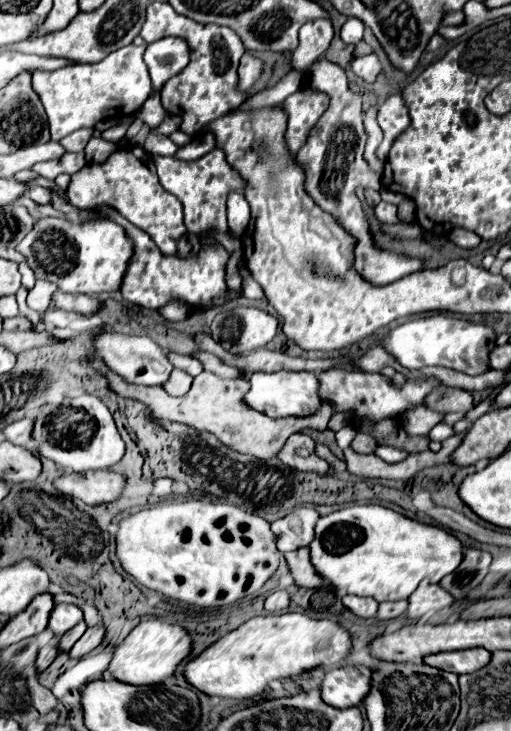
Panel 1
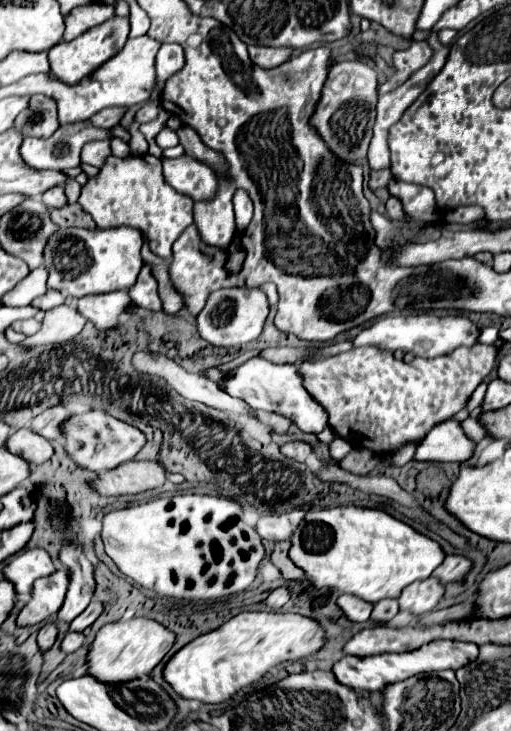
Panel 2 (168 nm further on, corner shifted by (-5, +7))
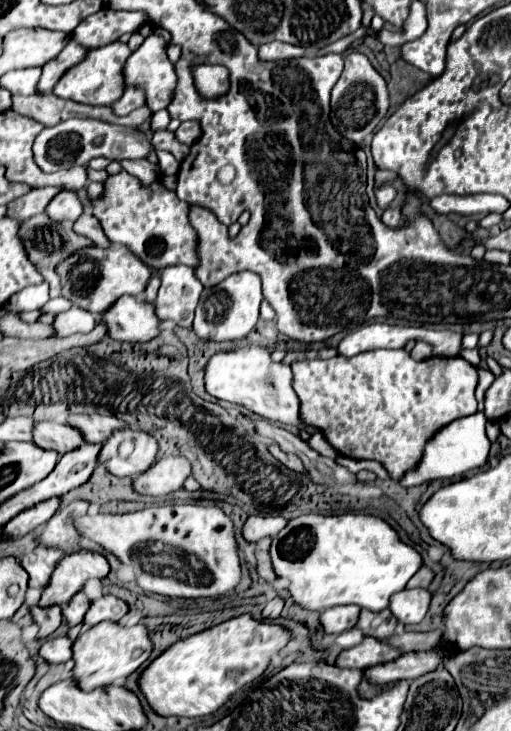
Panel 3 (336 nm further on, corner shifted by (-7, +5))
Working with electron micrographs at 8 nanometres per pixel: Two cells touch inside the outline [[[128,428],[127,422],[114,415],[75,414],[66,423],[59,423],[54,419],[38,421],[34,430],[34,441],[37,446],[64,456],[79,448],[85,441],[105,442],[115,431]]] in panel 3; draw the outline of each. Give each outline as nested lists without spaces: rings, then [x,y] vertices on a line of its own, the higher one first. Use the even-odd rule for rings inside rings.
[[[99,413],[71,415],[67,423],[78,427],[87,442],[105,442],[115,431],[129,428],[127,422],[122,419]]]
[[[54,419],[38,421],[34,430],[34,441],[45,450],[58,452],[64,456],[85,443],[82,431],[69,423],[59,423]]]

